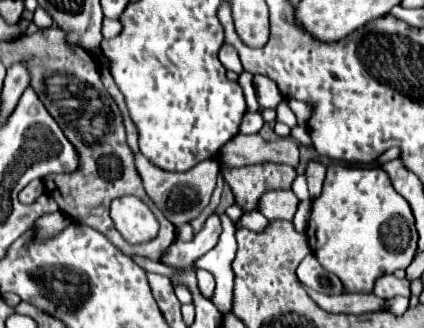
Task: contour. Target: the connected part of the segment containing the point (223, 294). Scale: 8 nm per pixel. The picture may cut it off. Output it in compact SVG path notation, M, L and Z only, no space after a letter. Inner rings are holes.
M225 212L219 214L219 217L223 228L219 241L213 249L195 262L195 268L209 270L215 276L216 286L211 302L217 306L219 312L229 312L235 278L231 264L237 251L236 228Z

